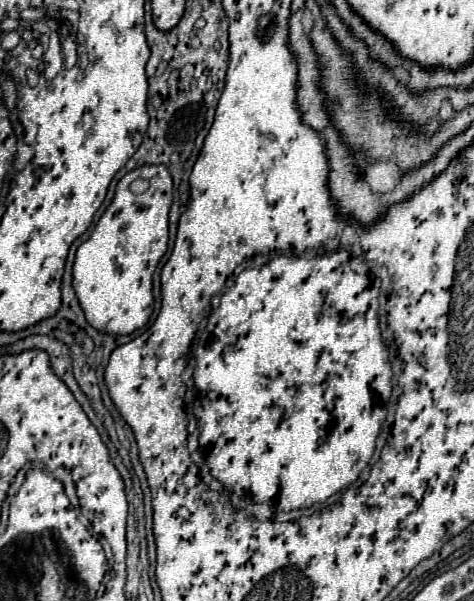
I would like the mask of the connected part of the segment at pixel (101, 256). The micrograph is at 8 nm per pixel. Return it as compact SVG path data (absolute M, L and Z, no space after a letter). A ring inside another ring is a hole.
M145 164L127 172L115 188L109 208L103 212L89 240L75 254L73 288L85 310L85 318L103 334L131 334L145 326L153 312L153 270L167 250L169 206L173 180L163 164ZM137 178L149 182L143 194L133 194L129 184Z

